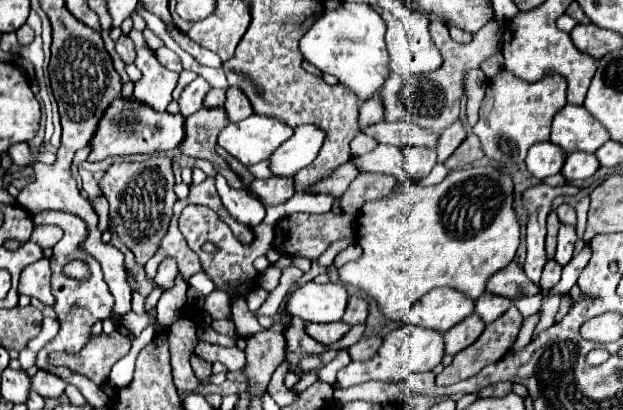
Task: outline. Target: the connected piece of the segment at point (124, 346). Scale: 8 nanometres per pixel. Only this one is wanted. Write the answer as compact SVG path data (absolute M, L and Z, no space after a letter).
M117 330L113 334L101 332L99 336L91 336L91 340L77 352L51 352L49 362L53 366L67 366L73 372L85 374L97 384L103 384L109 376L111 366L127 356L131 350L131 338L119 334Z

